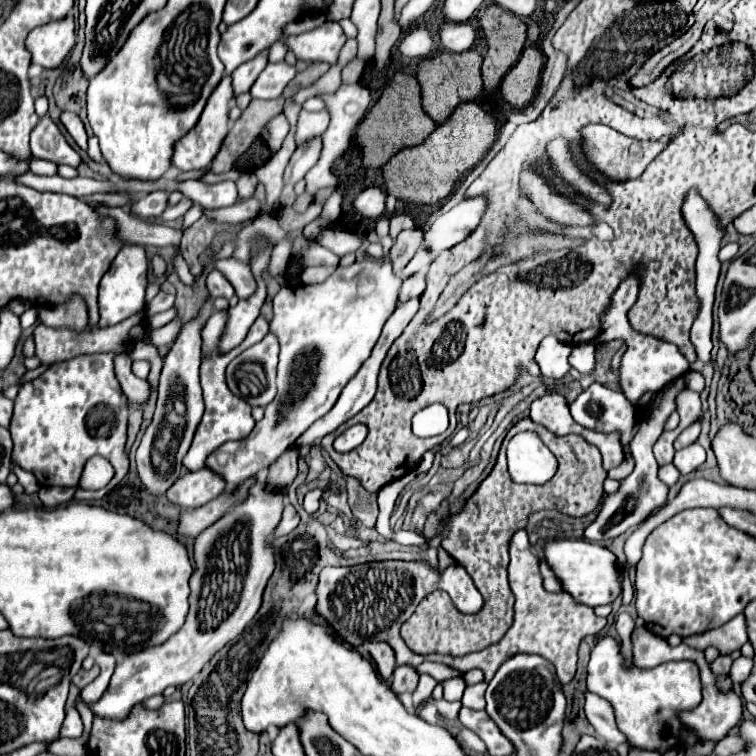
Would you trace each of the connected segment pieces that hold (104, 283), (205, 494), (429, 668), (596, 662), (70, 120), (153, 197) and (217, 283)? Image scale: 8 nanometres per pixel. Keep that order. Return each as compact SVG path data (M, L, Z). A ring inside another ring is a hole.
M123 246L99 284L99 316L101 316L99 324L101 324L101 328L119 324L121 320L143 310L145 290L149 284L147 274L149 274L149 260L147 260L145 248L141 248L141 246L139 248L125 248Z
M201 468L181 476L169 490L167 498L181 508L199 508L225 490L225 480L211 468Z
M423 662L423 664L417 666L417 672L419 672L419 674L429 674L429 676L433 676L437 682L441 682L441 680L445 680L445 678L461 676L457 670L447 668L445 664L437 664L437 662Z
M603 636L591 650L591 660L587 666L587 690L611 702L619 730L633 744L645 750L657 750L661 755L683 740L683 732L691 732L695 738L699 738L679 720L681 712L695 710L697 704L701 704L701 680L697 664L665 662L651 670L637 668L635 664L625 668L621 648L621 642L617 642L613 636Z
M63 112L61 122L67 128L67 132L71 134L71 138L77 142L77 146L81 150L87 150L87 132L85 132L85 126L83 126L81 118L77 114L73 114L73 112Z
M151 192L139 202L131 204L131 212L137 218L155 218L167 208L167 194L165 192Z
M211 270L207 274L207 290L213 298L217 296L225 296L225 298L231 298L233 296L233 286L229 284L229 280L219 272L219 270Z

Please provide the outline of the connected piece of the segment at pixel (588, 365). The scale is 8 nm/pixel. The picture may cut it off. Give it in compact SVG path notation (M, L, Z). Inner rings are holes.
M593 342L573 346L573 352L571 352L571 356L569 356L571 366L577 368L581 374L591 376L593 370L595 370L595 351L596 345L593 344Z

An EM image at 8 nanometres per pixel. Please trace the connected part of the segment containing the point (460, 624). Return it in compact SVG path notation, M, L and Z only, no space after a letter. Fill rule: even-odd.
M519 420L515 428L507 432L491 474L479 484L479 488L473 492L473 496L463 504L459 512L449 514L449 518L443 520L443 532L445 532L443 542L453 542L451 544L453 548L449 548L449 552L457 560L457 564L461 564L467 570L467 574L473 578L475 588L485 598L485 606L477 614L465 615L451 604L447 596L443 598L443 594L431 594L417 606L415 614L401 628L401 636L407 640L407 646L417 654L435 652L435 654L461 656L497 644L513 624L515 596L507 582L509 542L513 538L513 532L525 528L529 516L539 510L559 510L567 516L591 514L603 500L605 478L607 478L607 470L601 466L599 450L587 444L583 436L577 434L555 436L545 426L533 420ZM521 430L537 432L541 440L547 444L547 448L559 460L557 474L541 486L517 484L511 480L507 472L505 446L509 438ZM433 612L445 612L445 626L441 626L441 614L433 614Z

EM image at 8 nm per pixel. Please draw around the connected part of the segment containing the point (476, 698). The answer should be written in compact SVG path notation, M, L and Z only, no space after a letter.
M479 682L479 684L473 684L473 686L467 686L465 688L465 694L463 694L463 706L469 706L473 710L485 710L485 688L487 688L487 682Z

